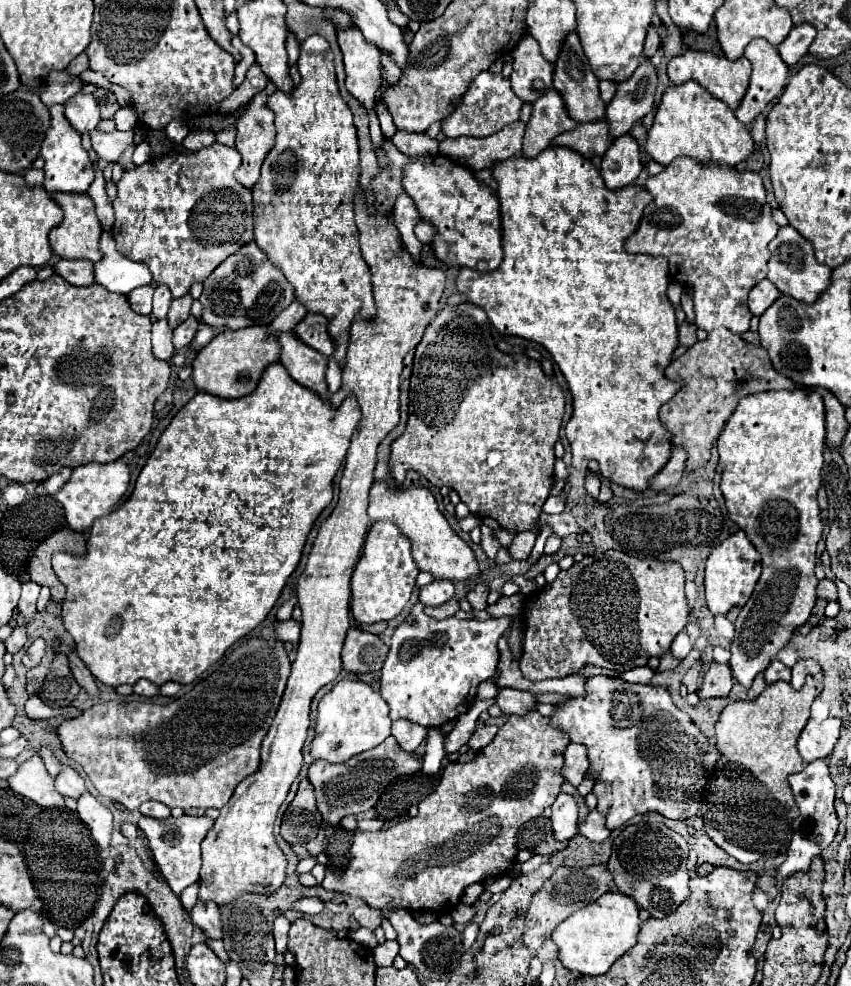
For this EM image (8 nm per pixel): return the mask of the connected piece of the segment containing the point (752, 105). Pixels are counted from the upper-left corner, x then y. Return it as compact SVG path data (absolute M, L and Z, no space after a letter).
M754 39L748 43L744 57L752 63L752 75L746 95L742 97L736 119L750 125L756 115L760 115L784 89L788 67L778 57L778 49L770 47L766 39Z

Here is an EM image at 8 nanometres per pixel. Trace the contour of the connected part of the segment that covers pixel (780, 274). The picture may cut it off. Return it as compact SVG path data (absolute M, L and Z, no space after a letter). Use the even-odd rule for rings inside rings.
M786 225L778 231L778 237L770 243L772 257L768 261L768 279L774 281L774 285L788 297L794 297L804 303L814 303L830 285L832 281L832 269L818 263L814 257L812 243L806 241L802 235L796 233L794 227Z

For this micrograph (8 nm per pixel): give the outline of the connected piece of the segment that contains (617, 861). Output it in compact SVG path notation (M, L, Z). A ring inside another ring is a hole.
M638 823L624 827L622 833L614 839L614 851L608 861L608 869L622 893L634 897L634 901L652 917L664 919L690 897L690 875L686 861L688 843L682 835L668 829L664 823Z

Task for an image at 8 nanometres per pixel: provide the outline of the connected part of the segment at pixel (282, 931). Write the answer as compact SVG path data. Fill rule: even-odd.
M280 915L276 921L274 921L274 939L276 939L276 951L280 953L280 955L284 955L286 951L288 951L288 929L290 929L290 921L284 917L284 915Z

